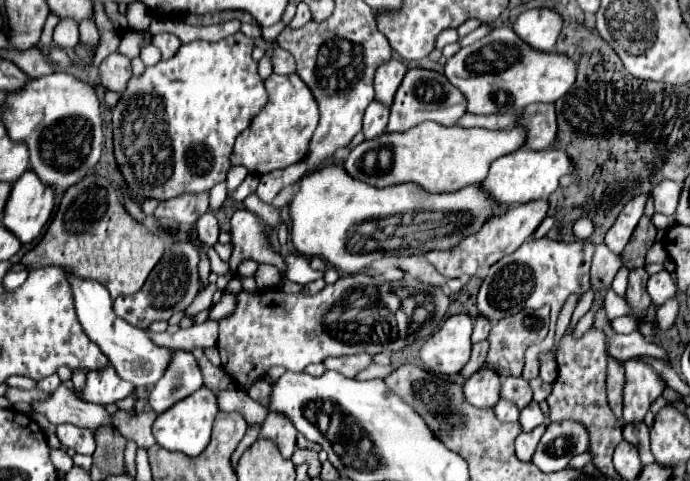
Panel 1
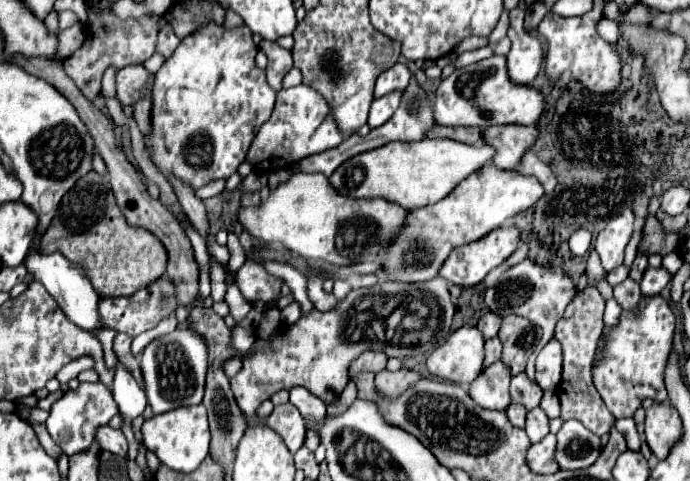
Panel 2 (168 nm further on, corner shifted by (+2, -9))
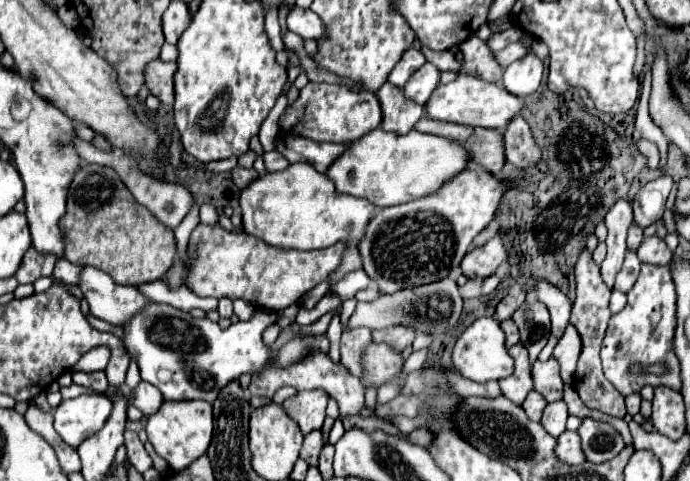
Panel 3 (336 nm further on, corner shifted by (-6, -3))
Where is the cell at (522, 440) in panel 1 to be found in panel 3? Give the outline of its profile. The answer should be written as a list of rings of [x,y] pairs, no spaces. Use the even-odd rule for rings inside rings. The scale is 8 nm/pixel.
[[[564,431],[560,437],[558,437],[558,443],[554,447],[554,453],[556,457],[562,461],[562,463],[568,463],[568,465],[578,465],[584,461],[584,455],[582,455],[582,449],[580,449],[580,439],[578,439],[578,433],[576,431]]]

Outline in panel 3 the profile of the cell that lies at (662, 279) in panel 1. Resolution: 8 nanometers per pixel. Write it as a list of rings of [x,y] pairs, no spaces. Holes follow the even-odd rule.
[[[650,237],[650,239],[644,239],[640,249],[638,249],[638,259],[642,263],[648,263],[648,265],[670,265],[674,255],[672,251],[666,247],[664,239],[658,239],[658,237]]]

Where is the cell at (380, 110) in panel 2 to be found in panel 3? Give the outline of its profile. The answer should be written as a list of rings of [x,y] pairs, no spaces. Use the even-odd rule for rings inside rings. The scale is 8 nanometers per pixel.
[[[426,61],[426,65],[422,65],[422,69],[418,69],[410,77],[410,81],[406,81],[402,93],[414,103],[424,105],[432,95],[432,91],[438,87],[438,81],[440,81],[440,71],[430,61]]]

